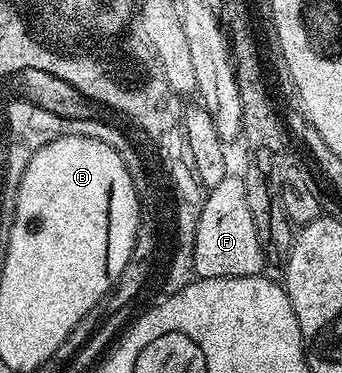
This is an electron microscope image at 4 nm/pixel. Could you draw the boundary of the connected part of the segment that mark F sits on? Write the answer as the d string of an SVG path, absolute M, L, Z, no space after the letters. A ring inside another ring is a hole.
M224 175L223 180L206 193L200 221L197 222L193 262L196 277L200 280L258 276L265 268L257 226L249 210L249 198L245 198L245 182L242 175L231 175Z

